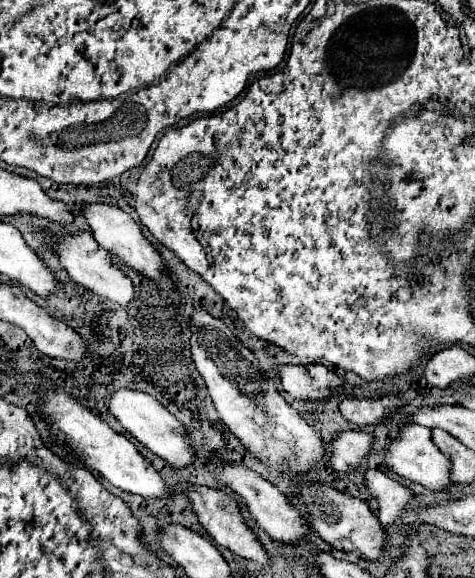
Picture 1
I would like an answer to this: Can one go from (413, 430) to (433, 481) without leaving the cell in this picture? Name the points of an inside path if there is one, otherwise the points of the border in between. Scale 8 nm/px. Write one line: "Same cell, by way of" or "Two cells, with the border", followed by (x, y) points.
Same cell, by way of (434, 461)

